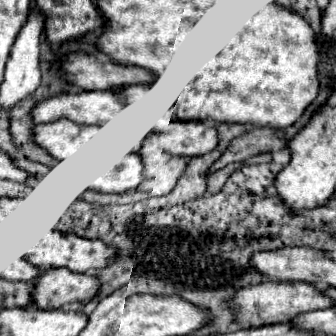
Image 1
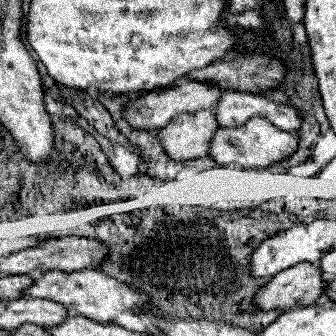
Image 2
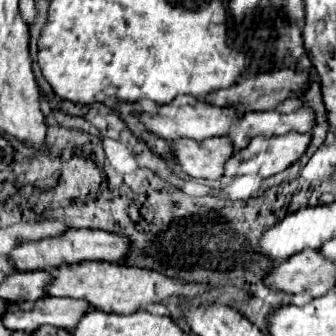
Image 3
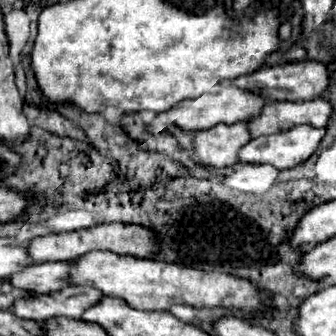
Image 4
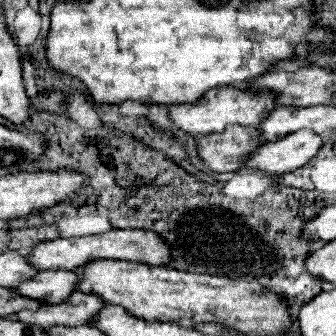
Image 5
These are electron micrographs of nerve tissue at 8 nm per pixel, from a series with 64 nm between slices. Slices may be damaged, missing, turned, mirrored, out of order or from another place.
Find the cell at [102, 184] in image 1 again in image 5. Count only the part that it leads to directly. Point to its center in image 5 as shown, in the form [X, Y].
[279, 158]

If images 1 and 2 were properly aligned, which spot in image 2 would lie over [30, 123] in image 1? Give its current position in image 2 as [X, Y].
[289, 131]

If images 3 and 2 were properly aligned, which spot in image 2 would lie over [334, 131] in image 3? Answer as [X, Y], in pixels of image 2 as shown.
[331, 129]

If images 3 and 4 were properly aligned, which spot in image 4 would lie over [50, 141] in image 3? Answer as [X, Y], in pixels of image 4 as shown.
[40, 152]

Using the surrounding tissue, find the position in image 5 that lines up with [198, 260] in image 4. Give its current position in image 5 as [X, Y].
[189, 268]

